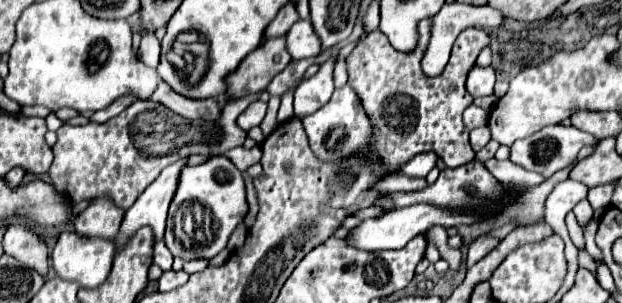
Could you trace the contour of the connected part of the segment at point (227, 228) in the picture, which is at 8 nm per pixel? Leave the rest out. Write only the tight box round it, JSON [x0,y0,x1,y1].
[164,156,248,260]

